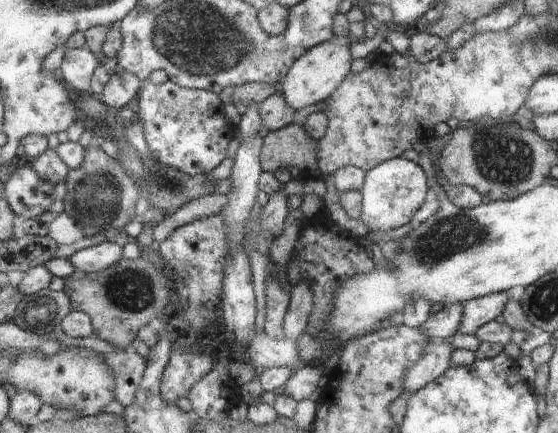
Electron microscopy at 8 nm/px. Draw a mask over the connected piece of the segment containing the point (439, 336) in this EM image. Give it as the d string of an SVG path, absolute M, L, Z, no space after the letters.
M462 303L445 305L437 313L430 315L422 327L434 341L447 340L458 332L461 317L463 317Z

